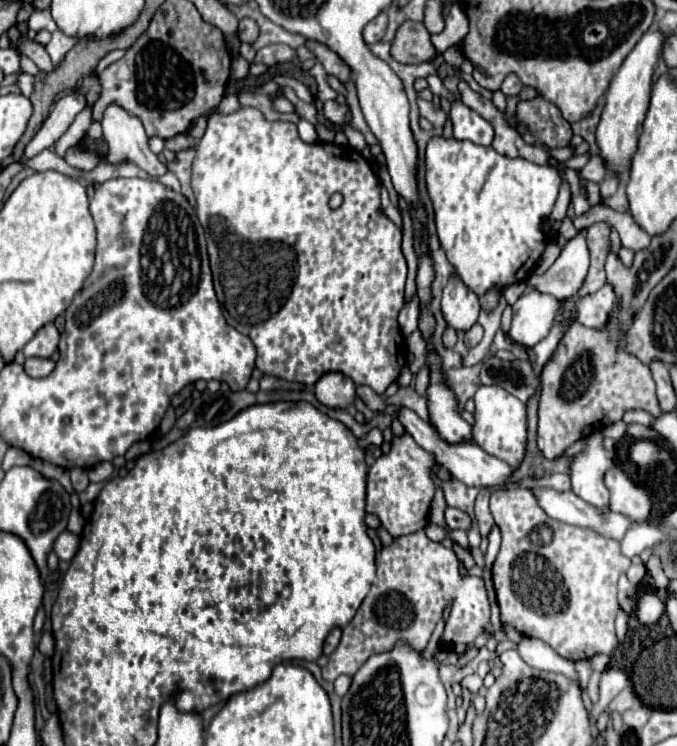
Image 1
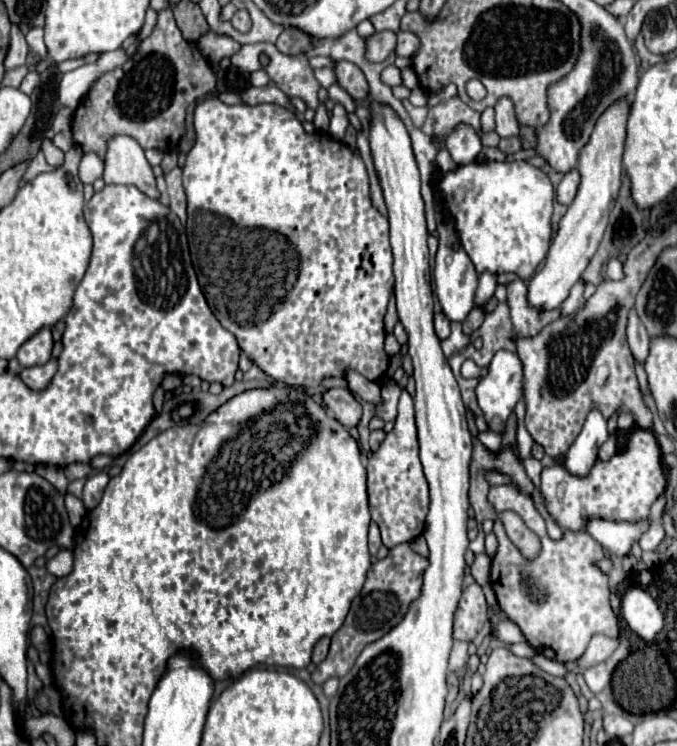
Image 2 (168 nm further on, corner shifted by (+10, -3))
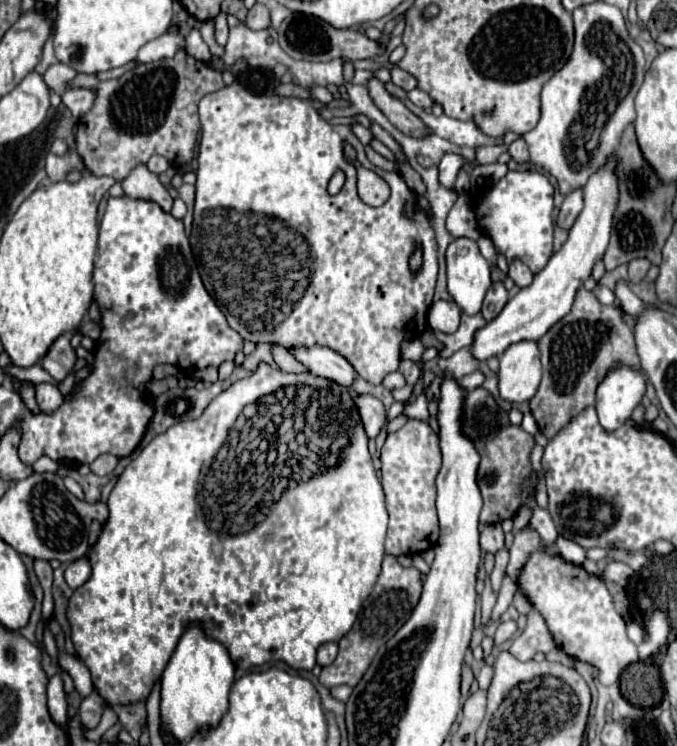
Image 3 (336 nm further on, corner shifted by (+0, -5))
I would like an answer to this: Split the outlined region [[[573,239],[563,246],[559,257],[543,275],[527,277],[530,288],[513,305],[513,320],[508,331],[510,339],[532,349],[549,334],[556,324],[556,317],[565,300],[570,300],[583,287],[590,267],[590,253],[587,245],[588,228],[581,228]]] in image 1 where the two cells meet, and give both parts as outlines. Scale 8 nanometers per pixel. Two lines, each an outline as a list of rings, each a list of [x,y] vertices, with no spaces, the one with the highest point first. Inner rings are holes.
[[[581,228],[573,239],[563,246],[559,257],[543,275],[527,277],[529,287],[547,292],[563,303],[583,287],[590,267],[587,245],[588,228]]]
[[[532,287],[524,291],[513,305],[510,339],[532,349],[549,334],[563,302],[547,292]]]

